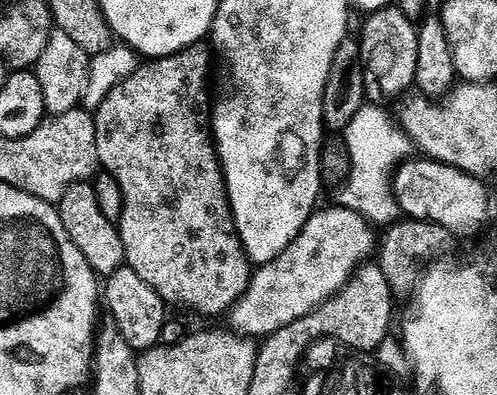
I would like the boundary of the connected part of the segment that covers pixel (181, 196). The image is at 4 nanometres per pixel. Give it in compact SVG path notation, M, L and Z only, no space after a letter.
M198 43L170 57L158 57L142 64L114 89L95 109L97 160L104 172L119 183L125 200L125 214L119 228L125 260L170 306L186 305L209 317L228 314L244 295L255 272L239 239L235 219L217 158L211 128L211 85L209 89L208 44Z

